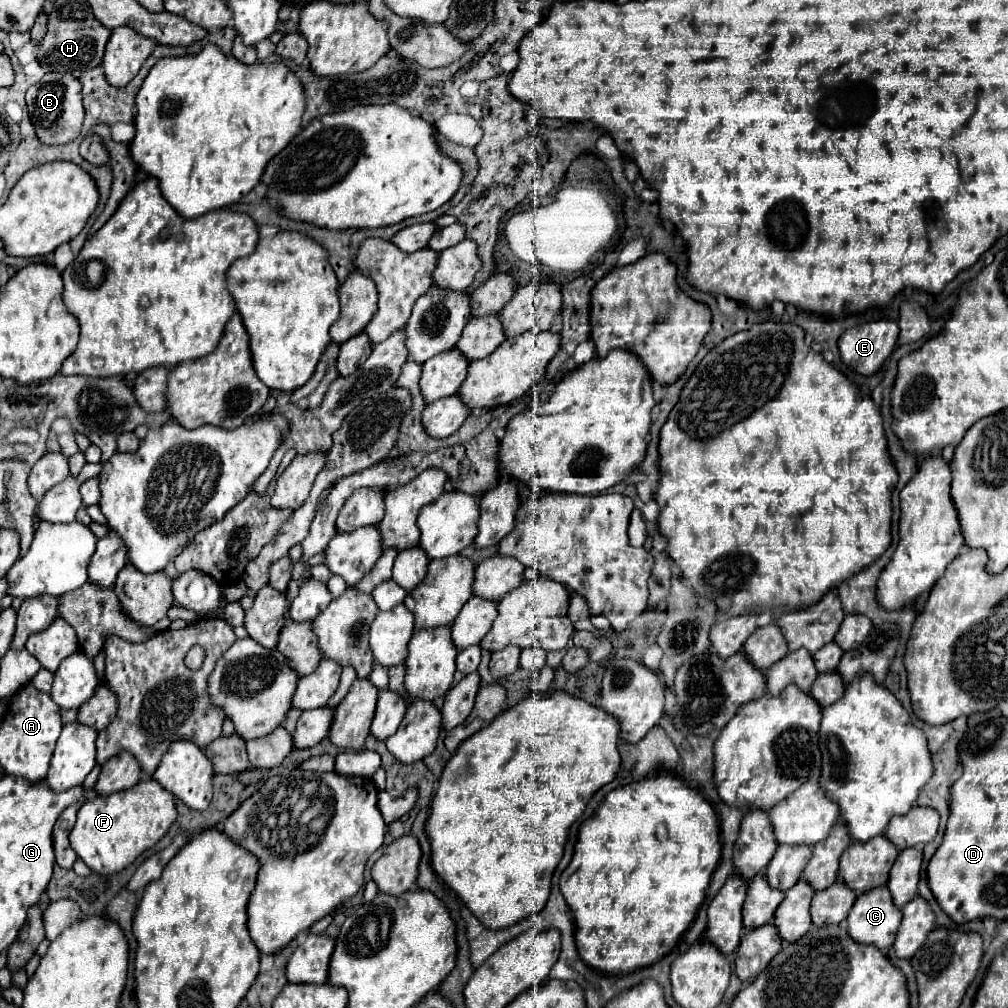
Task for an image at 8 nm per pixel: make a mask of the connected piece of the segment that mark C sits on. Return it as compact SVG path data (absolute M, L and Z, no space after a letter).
M883 885L857 897L847 917L847 927L855 941L865 945L873 943L881 951L887 951L895 941L901 917L903 913L893 903L891 891Z

